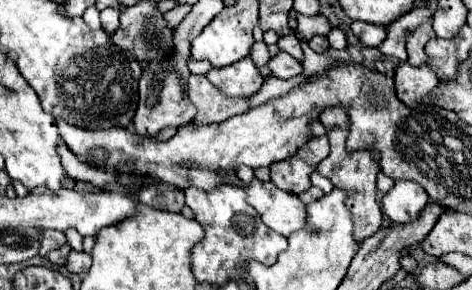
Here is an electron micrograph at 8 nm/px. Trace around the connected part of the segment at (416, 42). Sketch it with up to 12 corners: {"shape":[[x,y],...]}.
{"shape":[[431,23],[420,25],[407,37],[407,62],[427,62],[425,43],[435,37]]}

